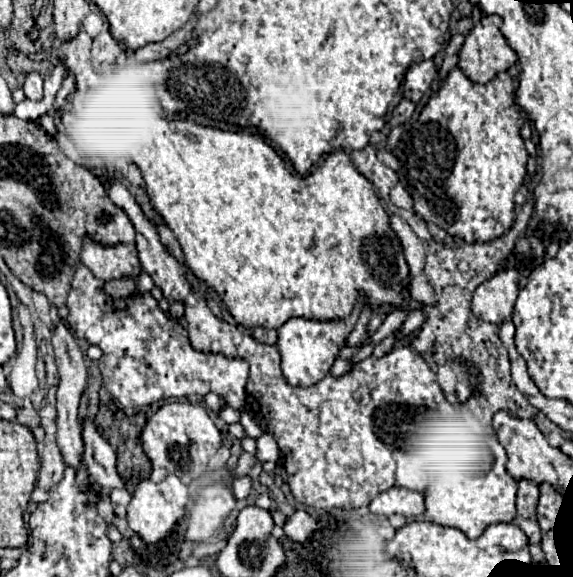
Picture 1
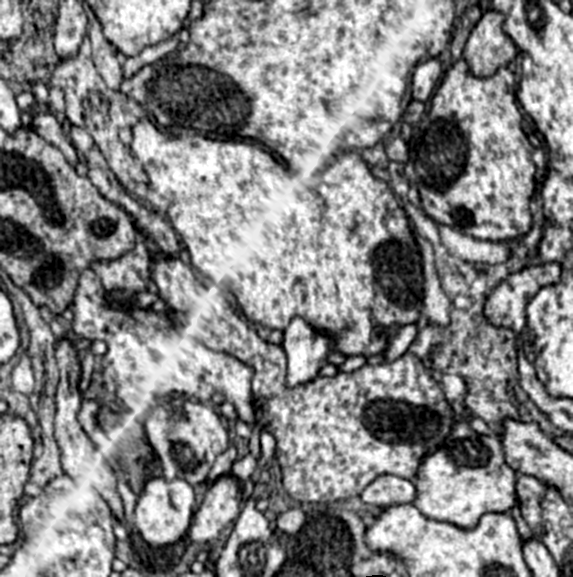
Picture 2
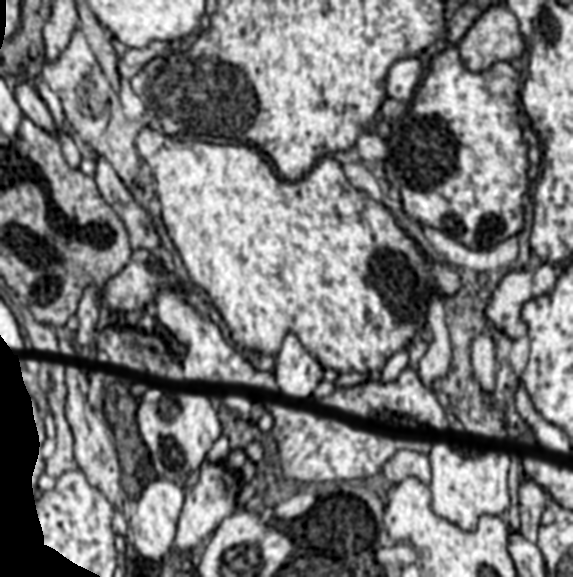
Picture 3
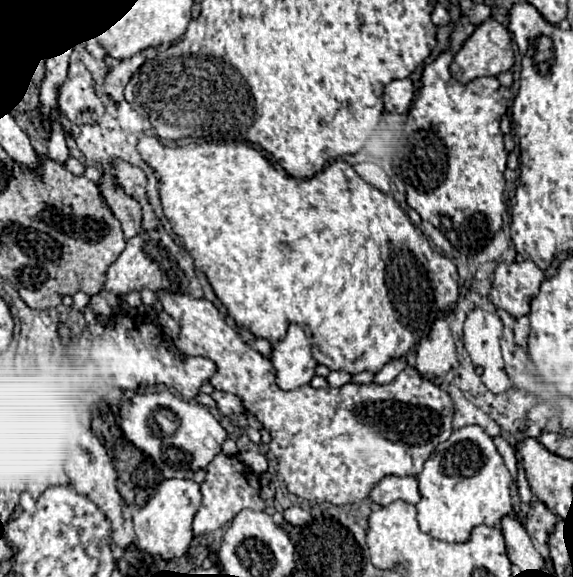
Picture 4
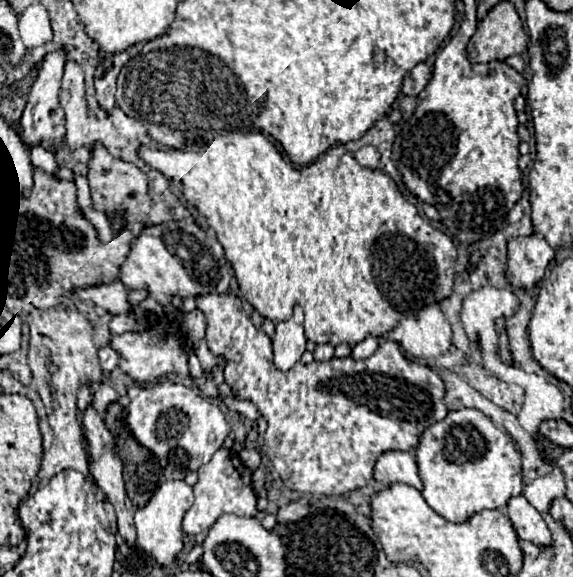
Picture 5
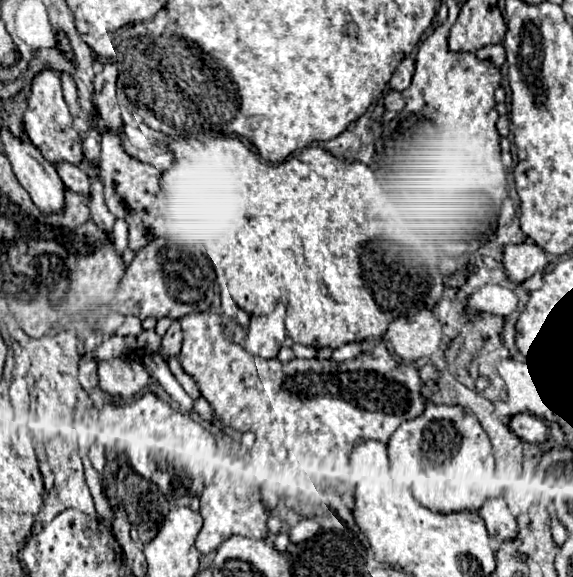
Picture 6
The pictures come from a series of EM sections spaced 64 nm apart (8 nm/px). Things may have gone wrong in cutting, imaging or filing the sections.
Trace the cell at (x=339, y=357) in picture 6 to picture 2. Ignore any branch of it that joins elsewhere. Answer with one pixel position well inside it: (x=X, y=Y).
(x=405, y=337)

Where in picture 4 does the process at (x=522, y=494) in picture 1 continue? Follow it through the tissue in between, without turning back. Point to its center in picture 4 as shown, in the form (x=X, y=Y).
(x=543, y=522)

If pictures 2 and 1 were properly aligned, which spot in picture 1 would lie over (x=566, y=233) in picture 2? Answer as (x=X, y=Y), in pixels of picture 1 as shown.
(x=550, y=230)

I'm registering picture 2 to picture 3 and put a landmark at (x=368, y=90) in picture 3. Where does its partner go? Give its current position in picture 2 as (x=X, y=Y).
(x=390, y=91)

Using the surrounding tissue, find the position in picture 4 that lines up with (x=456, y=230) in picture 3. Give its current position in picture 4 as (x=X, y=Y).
(x=450, y=228)

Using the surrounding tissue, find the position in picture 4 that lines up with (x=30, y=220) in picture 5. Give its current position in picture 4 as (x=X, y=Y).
(x=55, y=218)

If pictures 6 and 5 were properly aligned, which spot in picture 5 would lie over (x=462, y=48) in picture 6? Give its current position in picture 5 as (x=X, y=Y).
(x=481, y=56)

